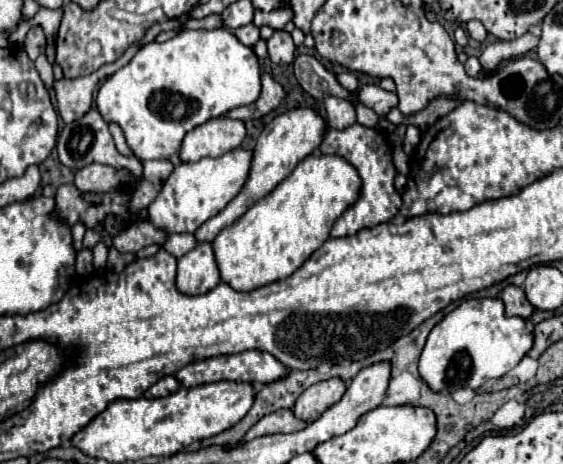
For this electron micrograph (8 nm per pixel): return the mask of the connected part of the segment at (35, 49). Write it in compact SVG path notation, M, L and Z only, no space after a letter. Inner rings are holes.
M37 25L37 27L31 27L27 37L25 37L25 43L23 43L29 59L37 59L41 53L45 53L45 35L43 35L43 29Z

